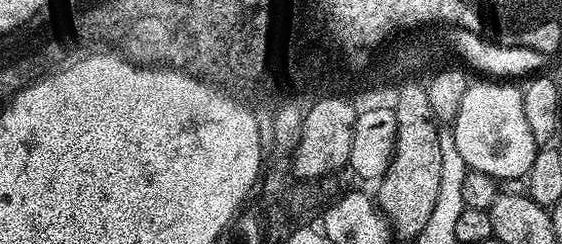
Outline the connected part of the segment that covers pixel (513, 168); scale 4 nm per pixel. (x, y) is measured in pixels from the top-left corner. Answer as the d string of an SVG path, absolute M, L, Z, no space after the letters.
M509 81L470 82L459 113L453 119L451 130L455 149L471 171L487 173L498 181L528 176L535 161L539 144L531 137L527 113L523 113L522 88L512 87Z

